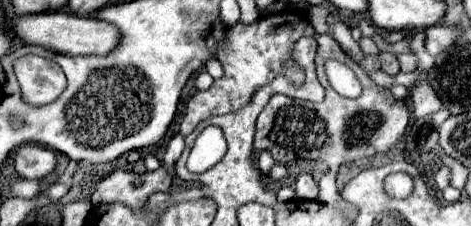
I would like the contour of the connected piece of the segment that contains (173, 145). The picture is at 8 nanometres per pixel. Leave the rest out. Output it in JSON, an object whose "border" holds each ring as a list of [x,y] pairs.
{"border":[[[181,133],[173,135],[173,137],[171,137],[171,141],[169,141],[169,145],[167,145],[167,151],[165,151],[163,163],[165,163],[167,167],[173,167],[173,165],[177,163],[177,159],[181,157],[181,151],[183,151],[183,147],[185,147],[183,135],[181,135]]]}

